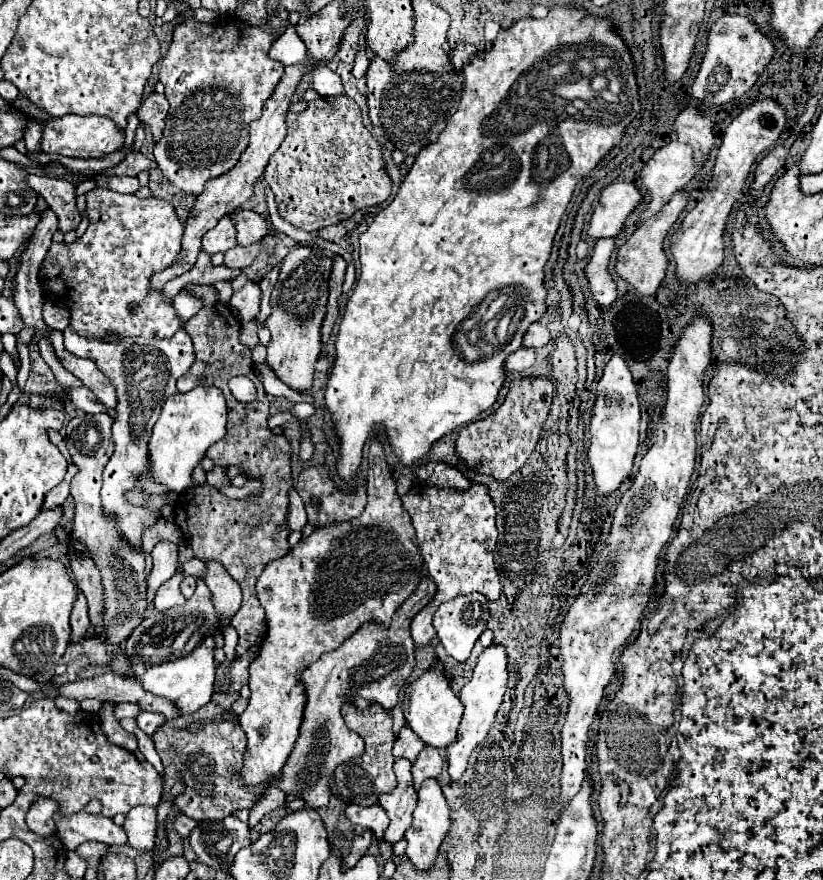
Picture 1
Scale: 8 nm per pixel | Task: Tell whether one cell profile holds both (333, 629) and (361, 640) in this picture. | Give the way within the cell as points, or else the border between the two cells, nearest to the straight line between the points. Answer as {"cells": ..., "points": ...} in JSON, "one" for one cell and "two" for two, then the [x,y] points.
{"cells":"two","points":[[322,655],[336,650],[349,636],[352,636],[358,630],[358,627],[364,626],[367,622],[373,621],[384,628],[386,627]]}

